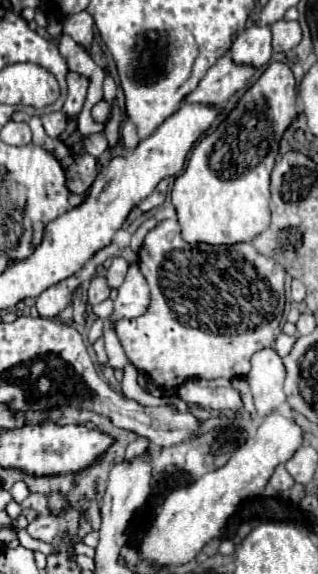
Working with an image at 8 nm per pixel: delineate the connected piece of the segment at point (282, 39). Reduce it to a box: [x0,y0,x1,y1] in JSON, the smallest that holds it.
[271,22,301,52]

